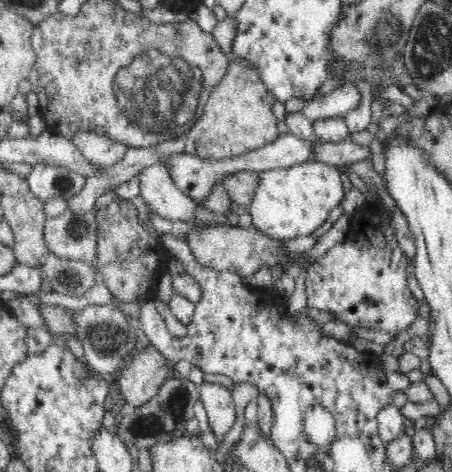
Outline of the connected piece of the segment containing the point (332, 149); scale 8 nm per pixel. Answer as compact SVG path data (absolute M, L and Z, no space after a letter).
M314 137L312 139L313 155L316 161L342 167L364 159L371 160L369 146L362 147L362 145L356 145L348 139L337 143L325 143Z

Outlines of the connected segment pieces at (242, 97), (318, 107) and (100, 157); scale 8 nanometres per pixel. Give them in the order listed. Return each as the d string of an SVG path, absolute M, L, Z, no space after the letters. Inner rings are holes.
M229 61L226 74L212 90L201 117L186 132L185 153L202 160L222 160L269 145L281 134L272 113L274 102L271 91L246 61Z
M346 82L330 94L306 102L302 112L312 123L325 118L344 117L348 111L354 110L360 104L361 97L356 85Z
M78 131L70 137L70 141L88 161L102 167L114 166L118 160L122 160L128 147L94 131Z

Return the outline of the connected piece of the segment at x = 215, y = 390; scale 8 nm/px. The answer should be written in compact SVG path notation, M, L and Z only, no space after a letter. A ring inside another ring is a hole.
M204 382L198 384L198 390L206 410L208 424L216 438L222 440L236 420L231 390L223 385Z

